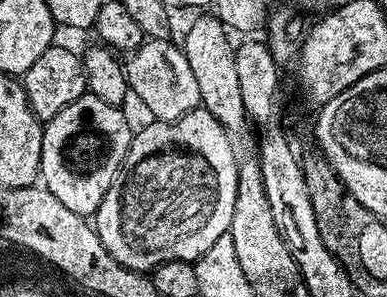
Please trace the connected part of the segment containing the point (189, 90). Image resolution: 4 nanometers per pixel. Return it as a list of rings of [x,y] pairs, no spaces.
[[[147,38],[125,60],[126,78],[131,94],[158,121],[178,121],[184,114],[199,108],[200,91],[183,50],[169,38]]]

